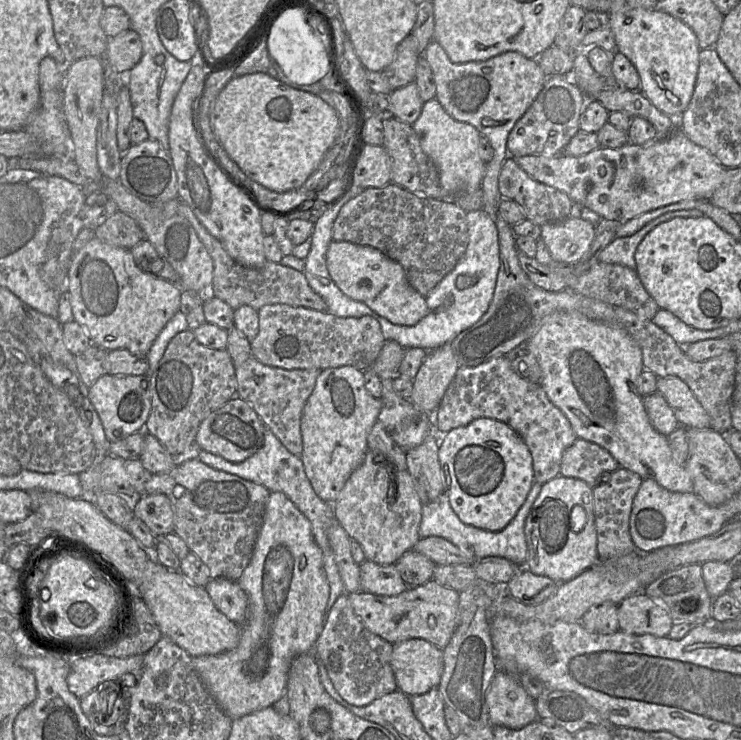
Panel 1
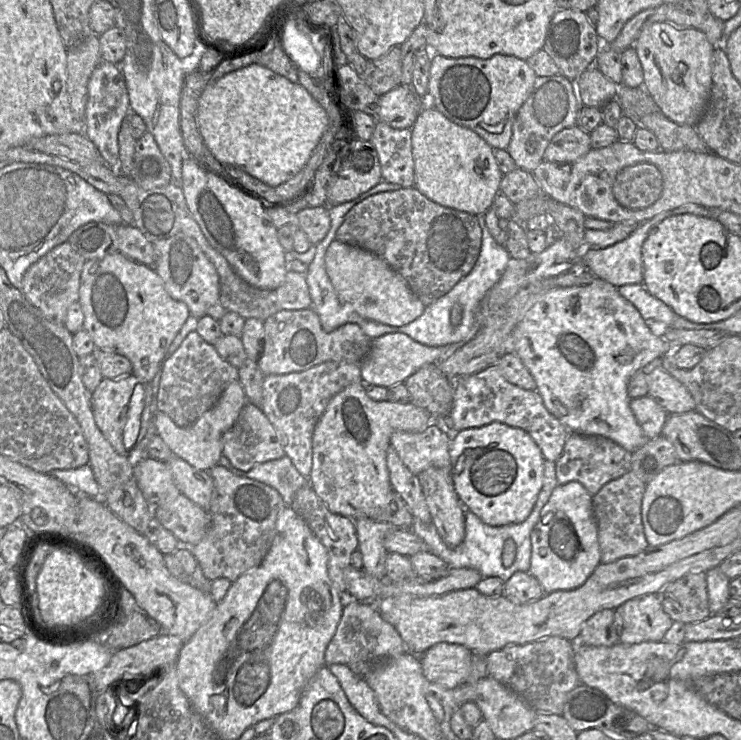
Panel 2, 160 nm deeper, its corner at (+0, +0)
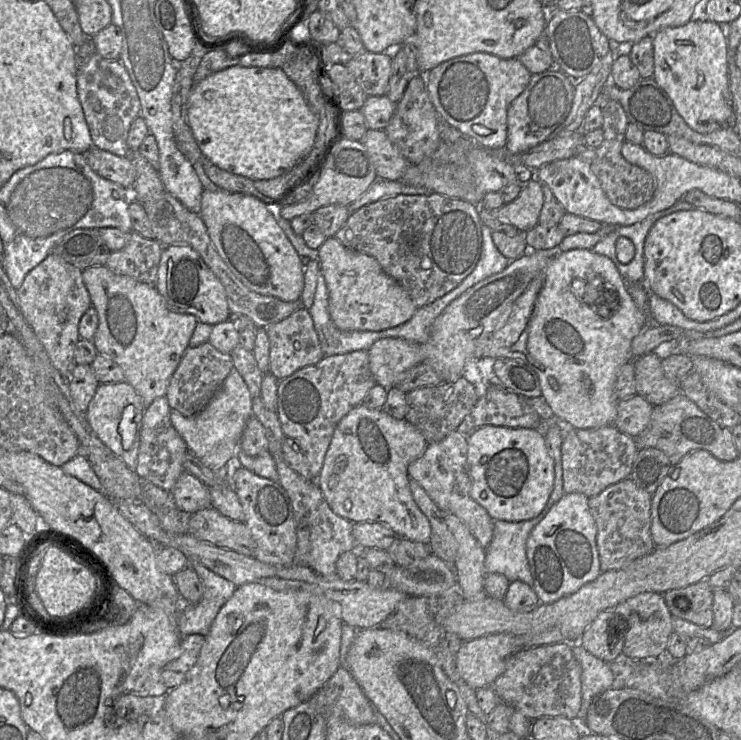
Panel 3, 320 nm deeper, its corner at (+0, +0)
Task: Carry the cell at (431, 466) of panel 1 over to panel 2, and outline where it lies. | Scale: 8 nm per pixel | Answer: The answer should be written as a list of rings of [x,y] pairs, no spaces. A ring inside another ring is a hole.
[[[429,468],[417,477],[438,535],[447,547],[456,548],[465,538],[465,514],[450,473]]]

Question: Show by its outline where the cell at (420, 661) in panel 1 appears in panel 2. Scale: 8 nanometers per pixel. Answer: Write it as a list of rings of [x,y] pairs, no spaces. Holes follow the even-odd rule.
[[[437,643],[420,655],[425,678],[445,689],[467,683],[473,652],[459,644]]]

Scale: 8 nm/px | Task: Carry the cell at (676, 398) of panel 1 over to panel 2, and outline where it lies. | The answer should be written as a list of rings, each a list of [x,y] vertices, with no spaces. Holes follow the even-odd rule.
[[[659,361],[647,370],[648,395],[669,414],[696,410],[696,403],[689,390],[679,380],[665,371]]]

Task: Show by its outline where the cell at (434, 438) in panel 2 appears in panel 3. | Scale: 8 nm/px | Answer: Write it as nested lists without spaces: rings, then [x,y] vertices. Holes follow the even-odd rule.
[[[457,430],[442,441],[427,445],[424,455],[408,466],[409,477],[415,480],[442,512],[457,516],[486,549],[493,539],[494,520],[487,510],[471,497],[471,478],[468,470],[467,437]]]

